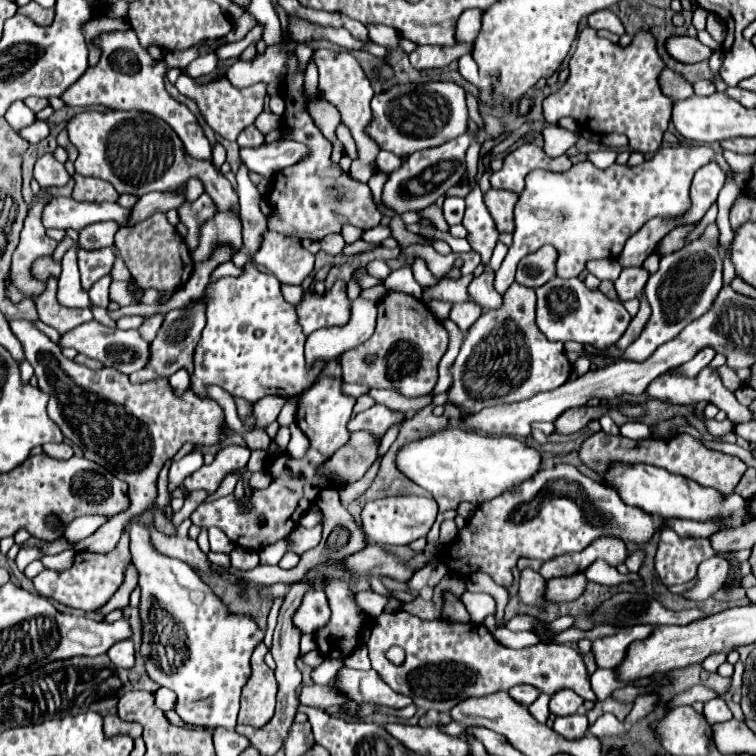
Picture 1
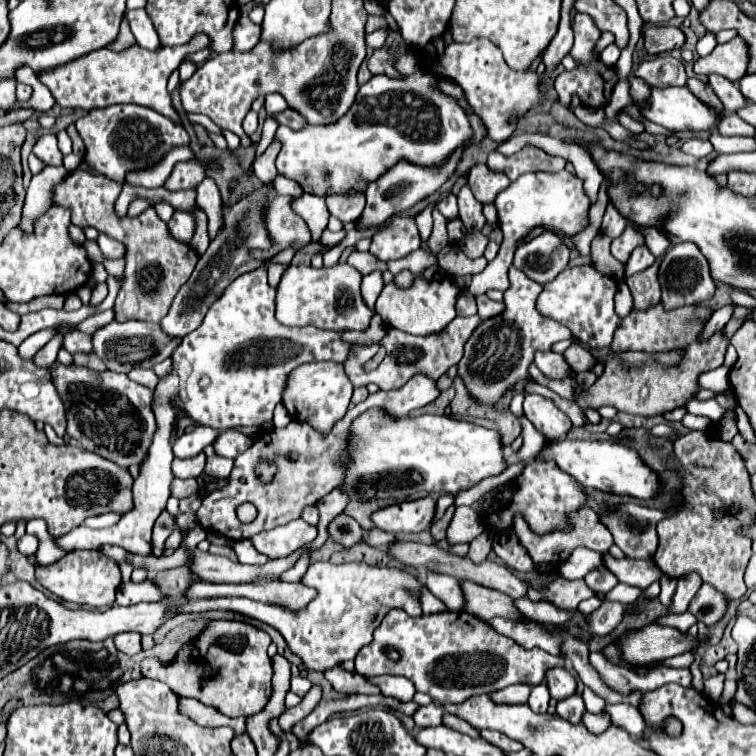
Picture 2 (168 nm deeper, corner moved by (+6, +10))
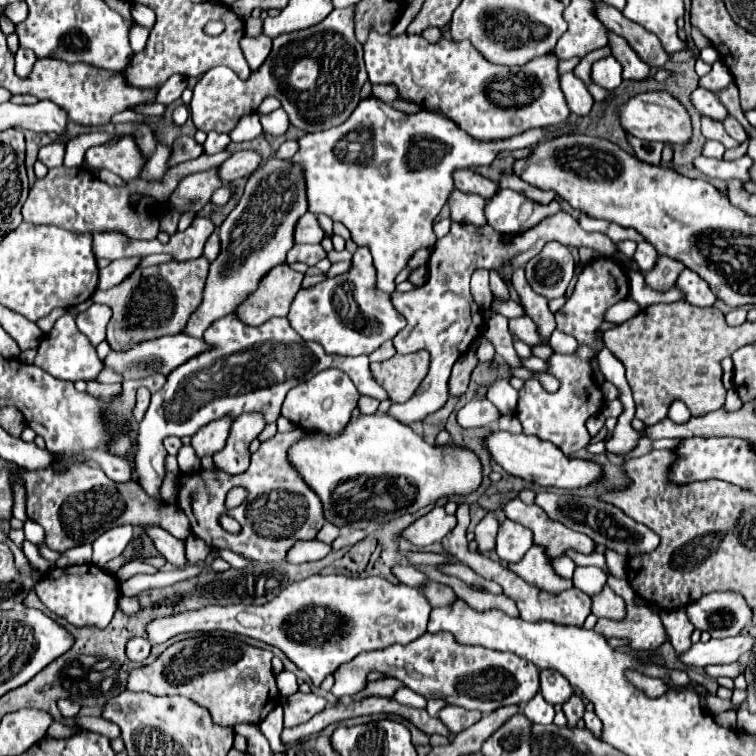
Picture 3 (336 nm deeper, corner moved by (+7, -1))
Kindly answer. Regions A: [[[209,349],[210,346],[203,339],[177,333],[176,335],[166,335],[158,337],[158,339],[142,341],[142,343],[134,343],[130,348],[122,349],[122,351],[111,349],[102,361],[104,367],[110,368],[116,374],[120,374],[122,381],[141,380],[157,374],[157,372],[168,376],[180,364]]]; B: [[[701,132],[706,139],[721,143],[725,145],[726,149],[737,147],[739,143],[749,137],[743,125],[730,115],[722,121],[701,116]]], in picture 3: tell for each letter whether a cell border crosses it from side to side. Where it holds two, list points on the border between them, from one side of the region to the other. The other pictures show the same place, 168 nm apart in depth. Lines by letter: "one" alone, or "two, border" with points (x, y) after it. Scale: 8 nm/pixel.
A: one
B: two, border (722, 121), (724, 129), (738, 143)

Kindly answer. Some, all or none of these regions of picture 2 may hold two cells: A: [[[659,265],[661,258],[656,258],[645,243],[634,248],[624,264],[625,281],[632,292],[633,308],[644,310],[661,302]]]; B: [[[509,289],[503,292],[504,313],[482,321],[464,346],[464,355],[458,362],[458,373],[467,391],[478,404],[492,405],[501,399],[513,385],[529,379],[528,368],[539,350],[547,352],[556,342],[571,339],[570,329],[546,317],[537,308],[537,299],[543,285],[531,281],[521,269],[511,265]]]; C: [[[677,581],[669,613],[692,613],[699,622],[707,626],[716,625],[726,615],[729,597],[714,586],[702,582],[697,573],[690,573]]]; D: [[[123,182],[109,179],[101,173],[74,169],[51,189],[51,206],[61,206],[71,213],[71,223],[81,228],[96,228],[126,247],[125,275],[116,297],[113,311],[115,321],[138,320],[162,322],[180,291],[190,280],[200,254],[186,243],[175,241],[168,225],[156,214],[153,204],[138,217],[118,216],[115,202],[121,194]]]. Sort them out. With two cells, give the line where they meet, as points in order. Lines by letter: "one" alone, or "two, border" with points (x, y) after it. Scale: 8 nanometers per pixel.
A: two, border (656, 258), (651, 265), (625, 279)
B: one
C: two, border (703, 582), (689, 602), (688, 611)
D: one

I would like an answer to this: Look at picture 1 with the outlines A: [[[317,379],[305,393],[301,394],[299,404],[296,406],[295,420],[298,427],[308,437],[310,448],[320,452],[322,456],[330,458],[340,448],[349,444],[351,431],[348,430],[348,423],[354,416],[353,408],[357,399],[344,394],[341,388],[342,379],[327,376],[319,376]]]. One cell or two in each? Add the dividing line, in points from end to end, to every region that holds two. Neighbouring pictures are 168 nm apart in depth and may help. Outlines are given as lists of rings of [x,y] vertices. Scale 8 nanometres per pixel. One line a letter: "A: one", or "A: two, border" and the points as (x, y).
A: one

